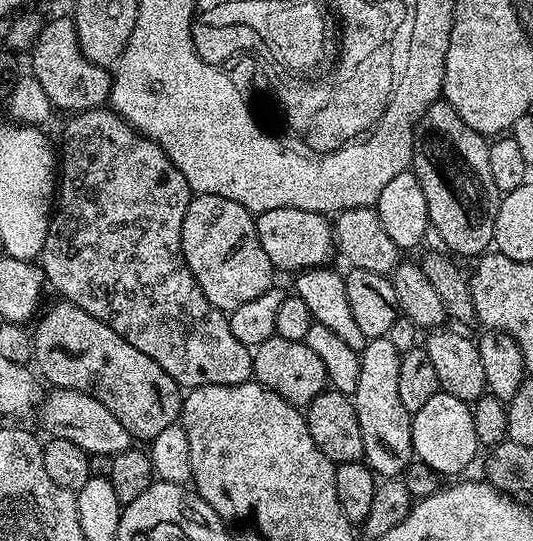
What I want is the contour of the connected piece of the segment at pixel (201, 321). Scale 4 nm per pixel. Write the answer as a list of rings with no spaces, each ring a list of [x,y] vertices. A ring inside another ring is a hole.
[[[111,108],[82,110],[69,118],[72,119],[69,120],[68,127],[64,130],[64,147],[59,147],[58,150],[58,197],[54,202],[52,220],[48,223],[46,244],[38,259],[38,265],[44,272],[47,285],[51,289],[53,286],[60,293],[57,295],[63,301],[73,302],[78,308],[90,312],[90,316],[102,320],[102,324],[114,328],[114,332],[118,332],[118,336],[122,336],[122,340],[134,344],[134,348],[138,348],[138,352],[146,352],[146,356],[150,356],[150,360],[154,360],[154,364],[161,366],[181,388],[233,386],[249,381],[253,377],[253,351],[242,345],[234,336],[234,332],[230,332],[228,314],[219,310],[214,304],[210,304],[210,300],[206,300],[202,288],[198,288],[184,259],[182,220],[186,220],[186,208],[194,197],[193,190],[186,184],[186,176],[182,176],[182,172],[178,172],[178,168],[172,163],[170,156],[166,156],[166,152],[162,152],[162,148],[158,148],[158,144],[154,144],[154,140],[150,140],[144,134],[139,134],[125,118],[120,117]]]

